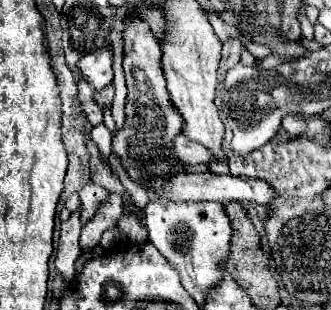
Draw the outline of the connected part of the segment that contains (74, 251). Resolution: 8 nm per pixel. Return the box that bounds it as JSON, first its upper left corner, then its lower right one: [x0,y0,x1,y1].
[54,212,80,284]

